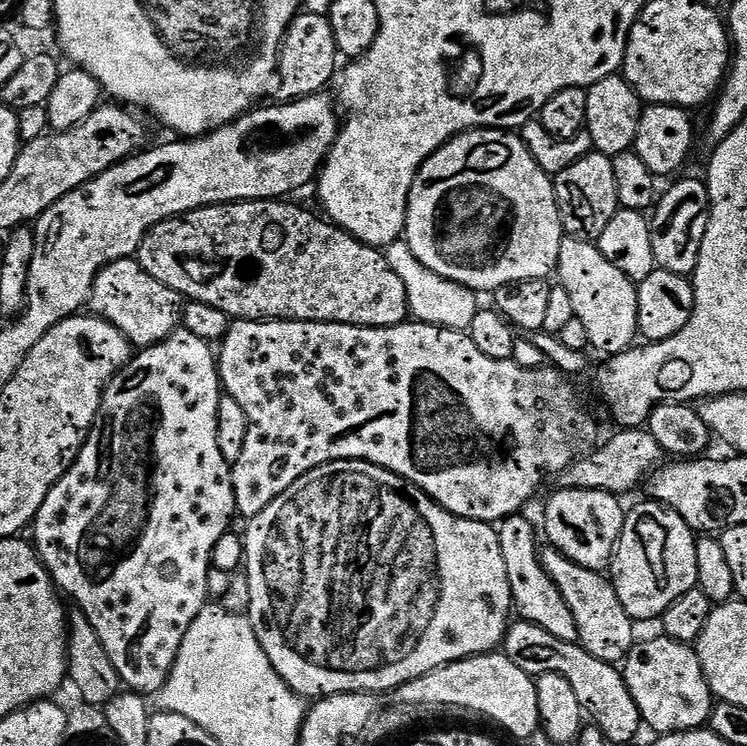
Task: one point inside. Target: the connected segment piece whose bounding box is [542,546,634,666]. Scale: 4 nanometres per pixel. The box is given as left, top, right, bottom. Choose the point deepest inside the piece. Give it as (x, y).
(605, 630)

